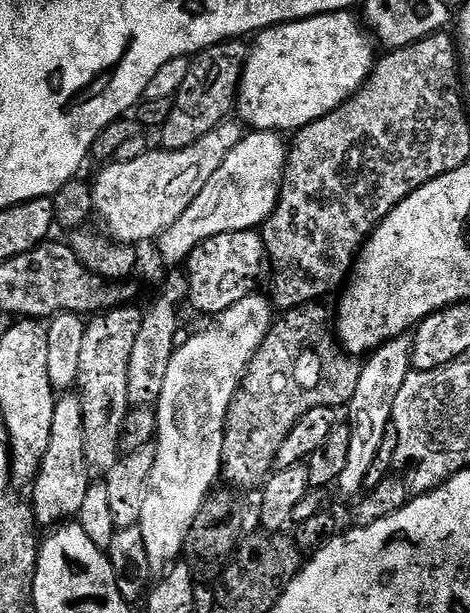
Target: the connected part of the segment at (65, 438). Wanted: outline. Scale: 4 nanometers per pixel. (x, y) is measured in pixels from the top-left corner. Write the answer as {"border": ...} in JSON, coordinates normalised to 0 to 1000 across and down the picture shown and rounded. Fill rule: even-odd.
{"border":[[[136,641],[115,661],[115,693],[106,700],[106,728],[98,731],[98,746],[89,746],[85,768],[64,796],[68,838],[87,861],[117,861],[138,850],[168,842],[174,817],[183,812],[191,793],[191,777],[183,759],[183,719],[179,718],[179,688],[168,643]]]}

